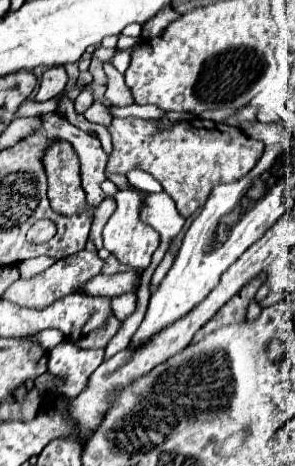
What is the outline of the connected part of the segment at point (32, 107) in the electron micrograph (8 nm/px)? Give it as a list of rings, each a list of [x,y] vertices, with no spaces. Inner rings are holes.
[[[61,97],[51,99],[51,101],[47,101],[47,103],[37,103],[37,101],[29,99],[29,101],[25,101],[25,105],[21,105],[21,109],[17,111],[17,117],[27,117],[27,115],[45,115],[45,113],[57,111],[59,101],[61,101]]]

